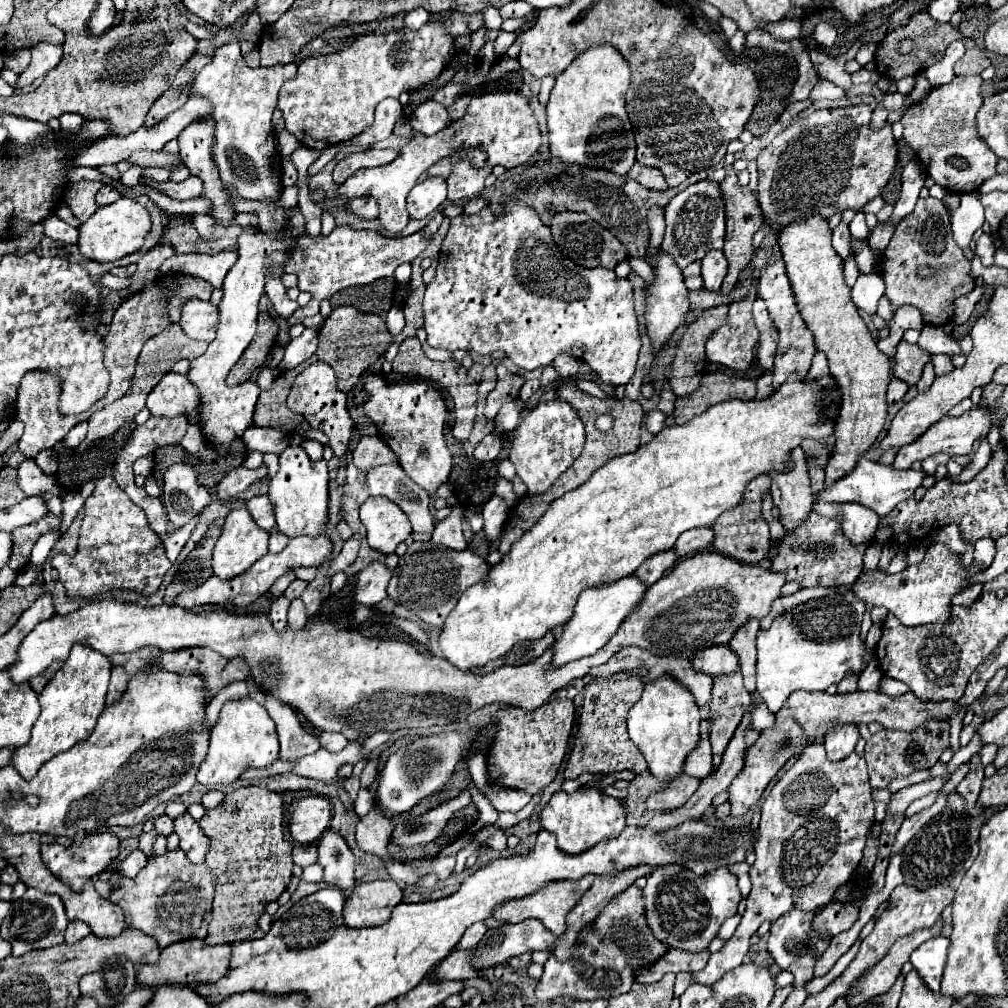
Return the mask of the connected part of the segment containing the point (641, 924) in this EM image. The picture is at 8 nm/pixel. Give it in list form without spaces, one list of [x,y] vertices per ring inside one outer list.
[[[635,884],[611,898],[611,902],[597,916],[597,928],[589,930],[583,936],[591,938],[585,938],[585,946],[577,946],[573,962],[559,962],[553,954],[549,956],[549,960],[545,962],[545,972],[535,988],[535,996],[539,1000],[551,1000],[555,996],[577,996],[579,1000],[609,1000],[613,996],[627,994],[635,982],[635,972],[657,962],[669,950],[669,946],[653,936],[645,918],[643,892]]]

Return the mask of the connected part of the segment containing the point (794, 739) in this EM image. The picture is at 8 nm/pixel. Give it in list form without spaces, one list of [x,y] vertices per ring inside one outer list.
[[[797,690],[789,696],[789,702],[777,712],[777,722],[773,728],[763,730],[759,740],[747,750],[745,770],[737,774],[729,786],[731,816],[739,818],[759,802],[767,784],[777,776],[777,772],[797,756],[805,742],[823,742],[829,728],[841,724],[869,724],[879,722],[887,730],[915,730],[927,720],[947,720],[957,712],[957,702],[921,702],[913,692],[903,696],[887,696],[883,692],[851,692],[851,694],[827,694],[827,692],[807,692]]]

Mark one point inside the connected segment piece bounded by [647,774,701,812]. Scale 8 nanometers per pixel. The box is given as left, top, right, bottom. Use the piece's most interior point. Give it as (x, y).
(673, 796)

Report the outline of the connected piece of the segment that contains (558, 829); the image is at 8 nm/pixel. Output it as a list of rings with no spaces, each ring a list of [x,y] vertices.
[[[597,788],[575,790],[573,794],[555,792],[549,804],[541,810],[541,826],[543,830],[555,834],[559,850],[567,854],[581,854],[603,838],[618,836],[626,826],[626,815],[617,798],[611,798]]]

